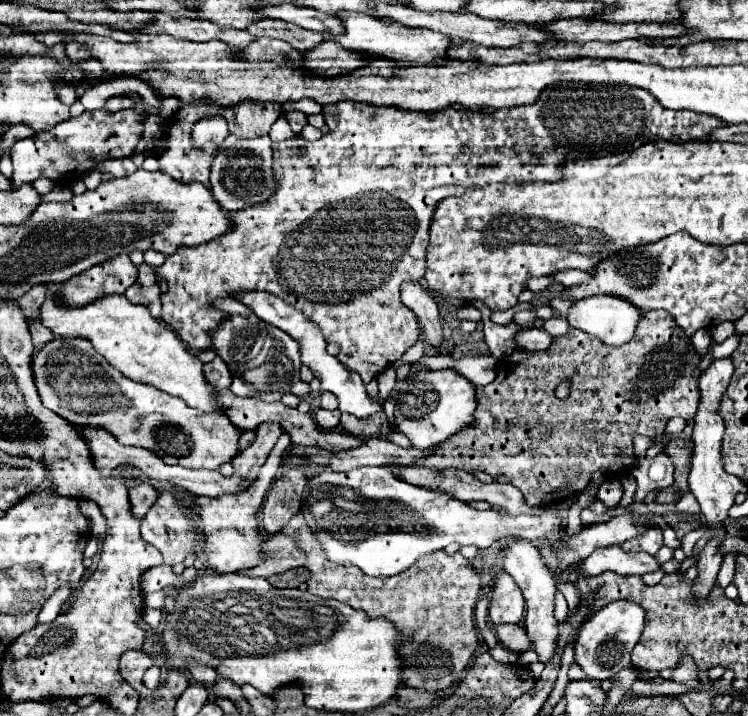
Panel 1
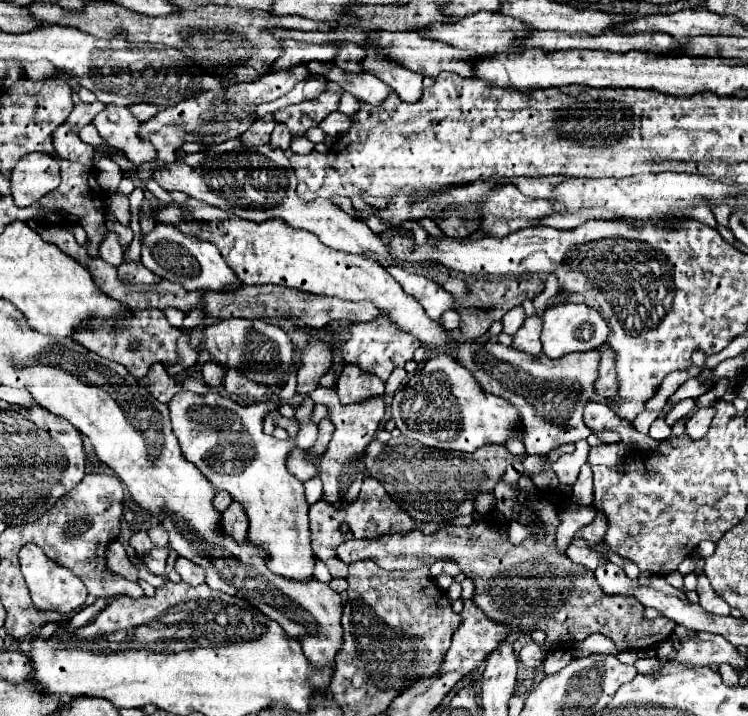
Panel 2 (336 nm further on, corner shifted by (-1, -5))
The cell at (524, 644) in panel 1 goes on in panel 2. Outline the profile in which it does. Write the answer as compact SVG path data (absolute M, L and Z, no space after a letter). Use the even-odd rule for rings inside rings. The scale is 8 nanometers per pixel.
M528 639L528 641L524 643L524 647L522 647L522 651L518 653L518 659L520 659L526 667L536 669L536 667L540 667L540 665L542 665L544 649L542 649L542 645L538 645L536 641Z

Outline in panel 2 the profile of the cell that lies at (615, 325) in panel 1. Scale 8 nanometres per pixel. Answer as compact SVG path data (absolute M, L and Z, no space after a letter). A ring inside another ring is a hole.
M560 303L560 305L554 305L554 307L548 307L544 311L544 327L542 327L542 347L544 347L544 353L550 357L550 359L560 359L564 355L570 355L570 353L582 353L582 351L592 351L592 349L598 349L606 337L608 337L608 325L606 321L602 319L602 315L588 307L588 305L576 305L576 303Z

